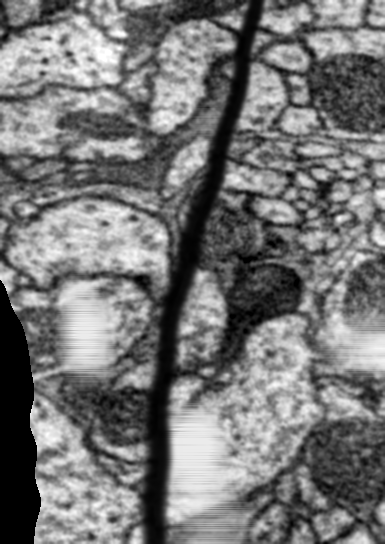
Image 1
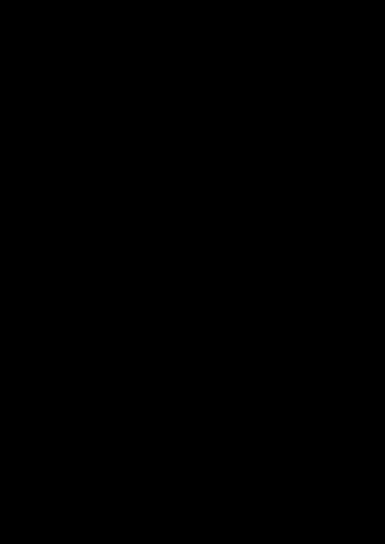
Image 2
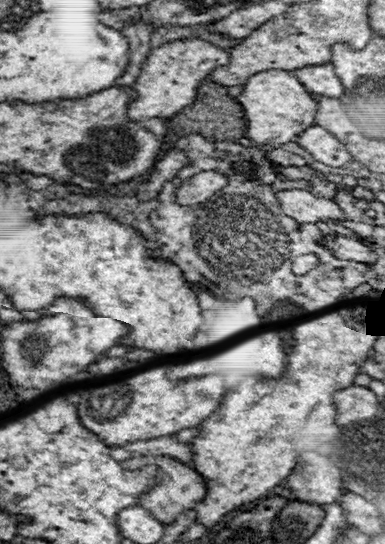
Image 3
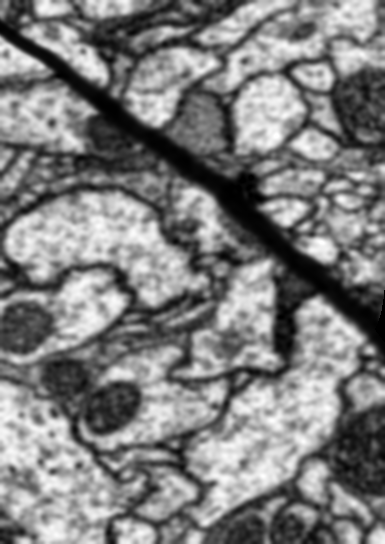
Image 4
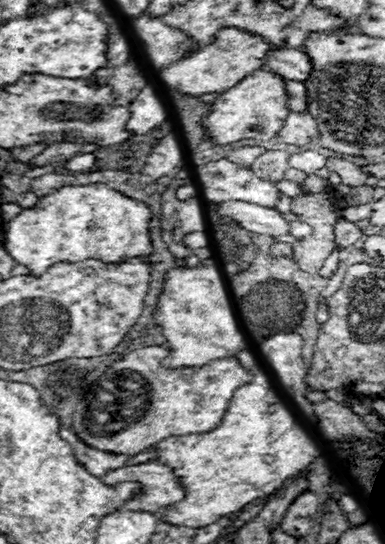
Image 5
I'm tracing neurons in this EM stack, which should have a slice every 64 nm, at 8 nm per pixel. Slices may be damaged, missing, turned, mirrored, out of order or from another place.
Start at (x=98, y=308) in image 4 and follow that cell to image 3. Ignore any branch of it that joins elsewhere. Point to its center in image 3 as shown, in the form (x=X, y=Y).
(x=30, y=354)

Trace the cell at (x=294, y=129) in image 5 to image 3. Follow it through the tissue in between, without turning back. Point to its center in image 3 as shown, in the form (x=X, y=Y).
(x=325, y=148)

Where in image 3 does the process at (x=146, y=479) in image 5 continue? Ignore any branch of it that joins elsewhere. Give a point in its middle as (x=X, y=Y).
(x=178, y=488)

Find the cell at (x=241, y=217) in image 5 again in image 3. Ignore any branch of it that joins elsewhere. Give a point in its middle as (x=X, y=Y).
(x=344, y=248)

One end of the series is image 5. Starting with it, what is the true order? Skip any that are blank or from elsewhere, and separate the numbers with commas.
5, 1, 4, 3

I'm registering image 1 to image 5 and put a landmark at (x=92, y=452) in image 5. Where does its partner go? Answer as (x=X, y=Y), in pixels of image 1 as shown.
(x=113, y=462)

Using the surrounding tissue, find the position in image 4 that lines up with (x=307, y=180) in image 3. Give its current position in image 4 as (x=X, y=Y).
(x=297, y=185)

